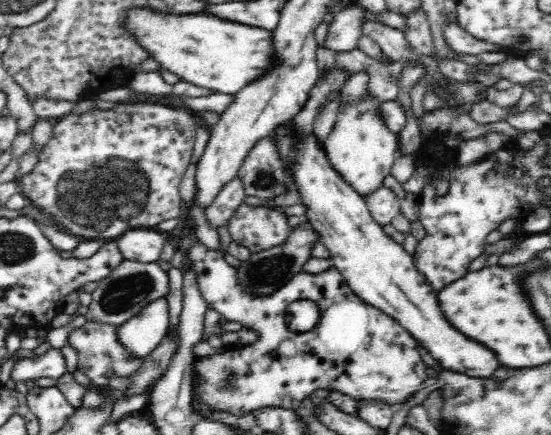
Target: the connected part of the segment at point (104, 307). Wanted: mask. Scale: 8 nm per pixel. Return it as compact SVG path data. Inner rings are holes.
M121 261L117 269L109 277L101 280L97 290L93 291L93 301L89 305L86 319L88 322L111 323L119 327L131 317L138 315L151 301L167 297L170 278L171 275L162 271L156 262Z

